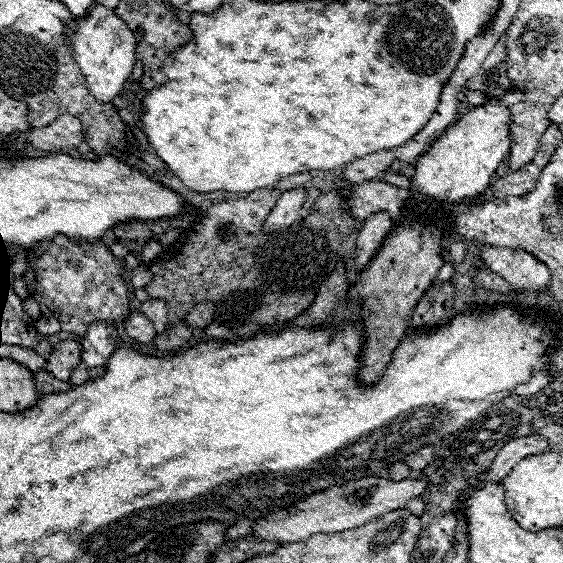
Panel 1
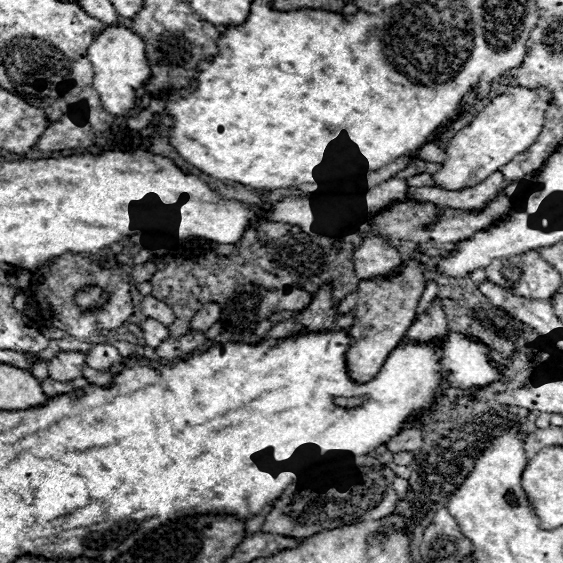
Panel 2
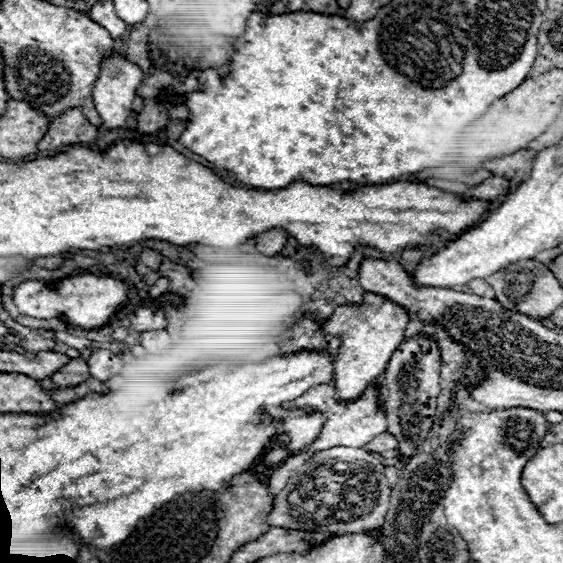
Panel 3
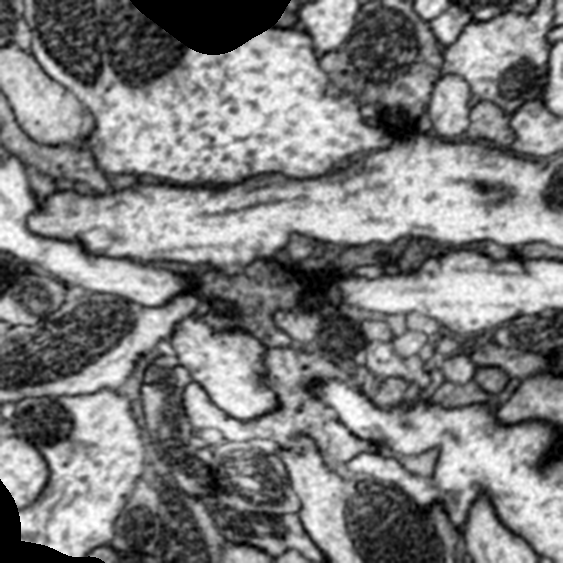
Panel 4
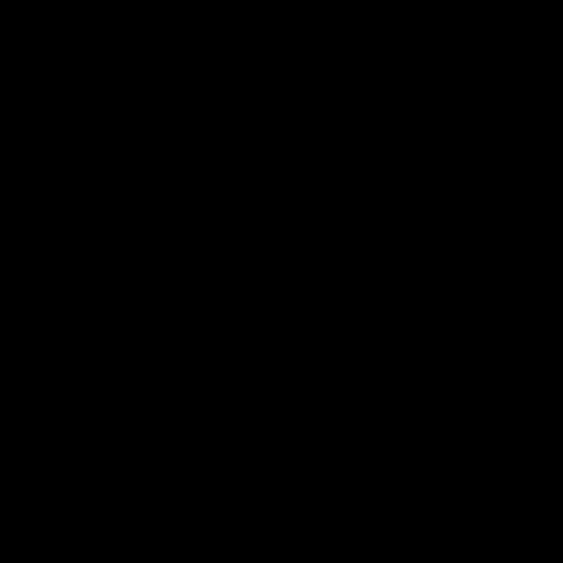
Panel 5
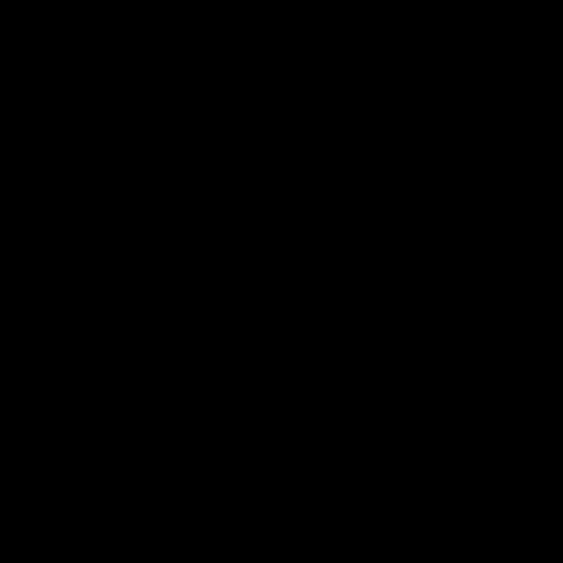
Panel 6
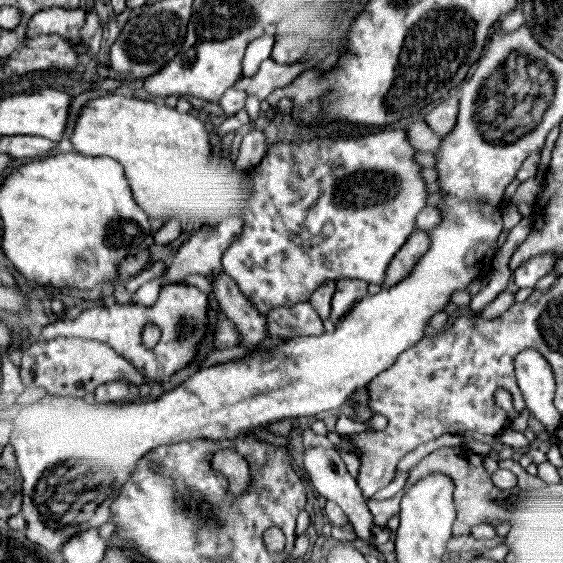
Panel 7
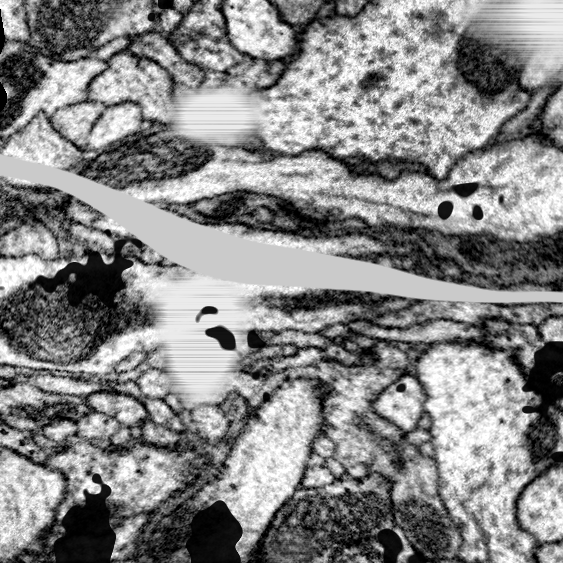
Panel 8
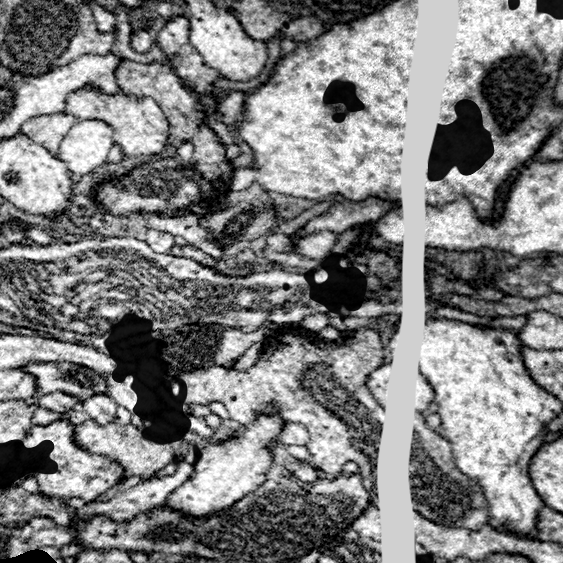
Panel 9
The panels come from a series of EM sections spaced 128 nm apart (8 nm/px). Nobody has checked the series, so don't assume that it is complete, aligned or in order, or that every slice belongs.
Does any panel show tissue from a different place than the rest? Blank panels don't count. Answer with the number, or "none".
7

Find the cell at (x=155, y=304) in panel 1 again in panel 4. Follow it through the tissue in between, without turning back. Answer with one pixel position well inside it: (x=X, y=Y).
(x=416, y=322)

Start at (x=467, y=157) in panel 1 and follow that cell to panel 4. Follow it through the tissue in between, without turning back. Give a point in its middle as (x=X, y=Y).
(x=51, y=115)

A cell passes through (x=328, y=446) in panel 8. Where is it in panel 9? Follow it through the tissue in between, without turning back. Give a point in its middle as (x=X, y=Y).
(x=294, y=434)

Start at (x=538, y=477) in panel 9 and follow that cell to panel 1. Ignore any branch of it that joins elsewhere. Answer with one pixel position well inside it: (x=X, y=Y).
(x=543, y=491)

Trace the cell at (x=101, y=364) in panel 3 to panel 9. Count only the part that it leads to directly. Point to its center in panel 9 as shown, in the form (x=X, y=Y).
(x=103, y=409)

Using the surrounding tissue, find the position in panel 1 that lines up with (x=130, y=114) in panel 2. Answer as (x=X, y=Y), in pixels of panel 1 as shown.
(x=118, y=113)

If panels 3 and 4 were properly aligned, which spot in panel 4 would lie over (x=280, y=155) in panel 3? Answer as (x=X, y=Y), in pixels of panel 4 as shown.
(x=283, y=156)

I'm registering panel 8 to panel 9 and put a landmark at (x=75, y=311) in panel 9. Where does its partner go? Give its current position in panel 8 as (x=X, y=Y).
(x=76, y=340)

